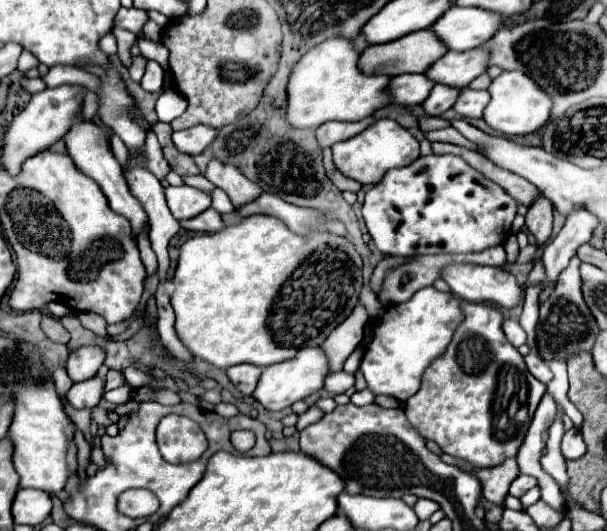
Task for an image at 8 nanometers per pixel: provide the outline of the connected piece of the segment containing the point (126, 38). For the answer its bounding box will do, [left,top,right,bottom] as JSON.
[113,27,137,65]

